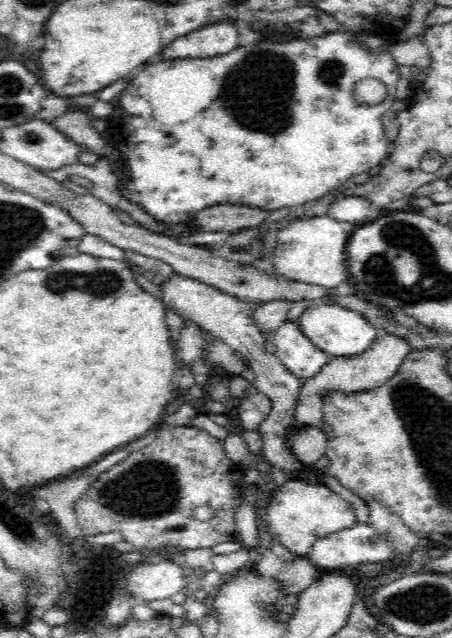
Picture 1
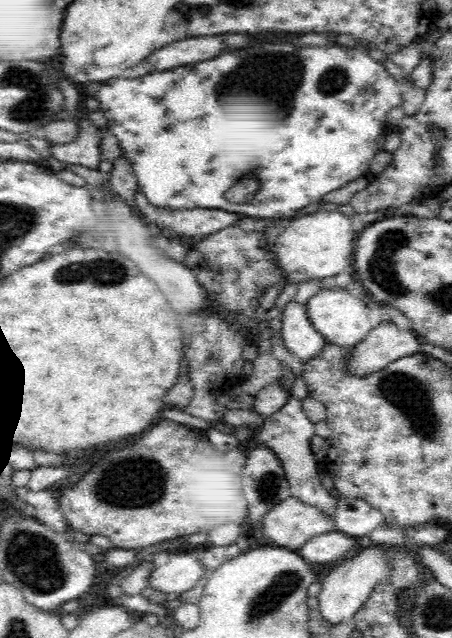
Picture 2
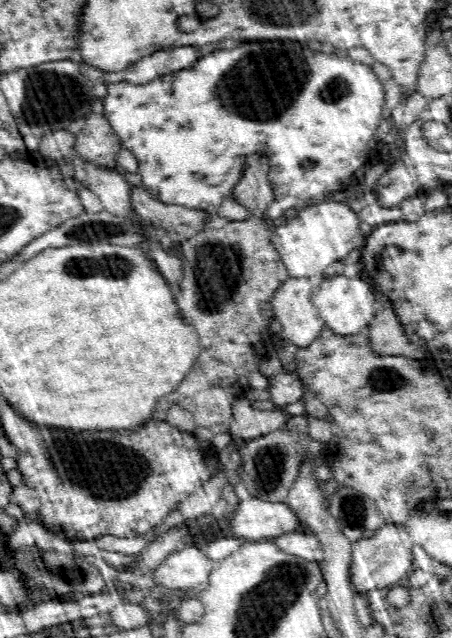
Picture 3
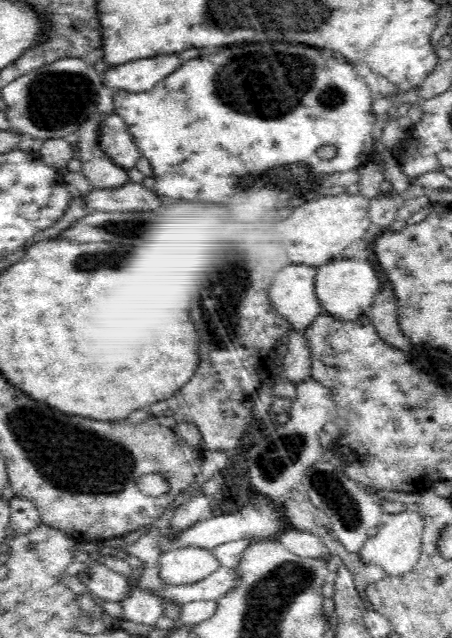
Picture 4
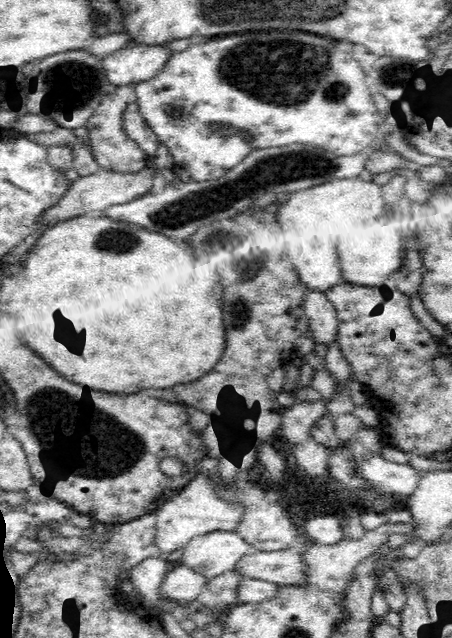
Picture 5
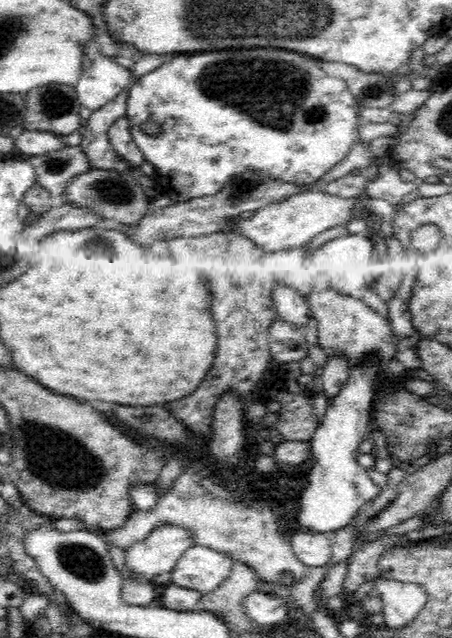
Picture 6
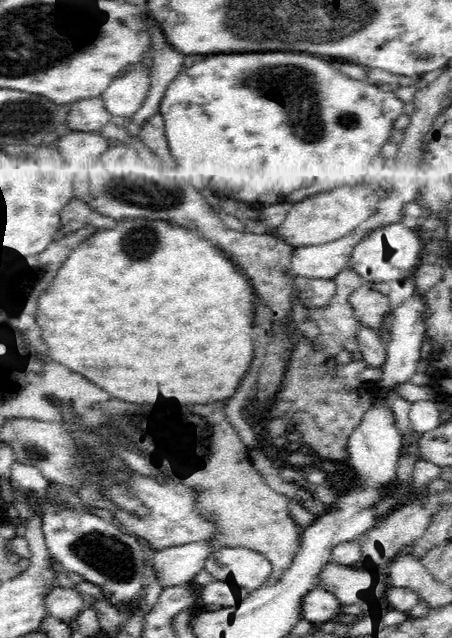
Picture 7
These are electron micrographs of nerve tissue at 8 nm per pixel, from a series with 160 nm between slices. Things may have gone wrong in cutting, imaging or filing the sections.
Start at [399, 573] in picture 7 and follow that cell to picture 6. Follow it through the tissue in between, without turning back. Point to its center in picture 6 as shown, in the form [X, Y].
[403, 602]

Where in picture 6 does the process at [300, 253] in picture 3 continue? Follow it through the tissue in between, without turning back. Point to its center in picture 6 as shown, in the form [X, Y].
[291, 223]

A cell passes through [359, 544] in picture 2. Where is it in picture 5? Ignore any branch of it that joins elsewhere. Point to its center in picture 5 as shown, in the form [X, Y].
[330, 530]

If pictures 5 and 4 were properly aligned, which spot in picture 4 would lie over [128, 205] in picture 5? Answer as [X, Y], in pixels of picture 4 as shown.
[120, 216]

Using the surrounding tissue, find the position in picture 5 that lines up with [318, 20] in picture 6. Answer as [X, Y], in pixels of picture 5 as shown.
[343, 3]

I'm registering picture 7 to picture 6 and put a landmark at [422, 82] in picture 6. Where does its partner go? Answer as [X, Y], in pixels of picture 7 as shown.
[448, 84]

